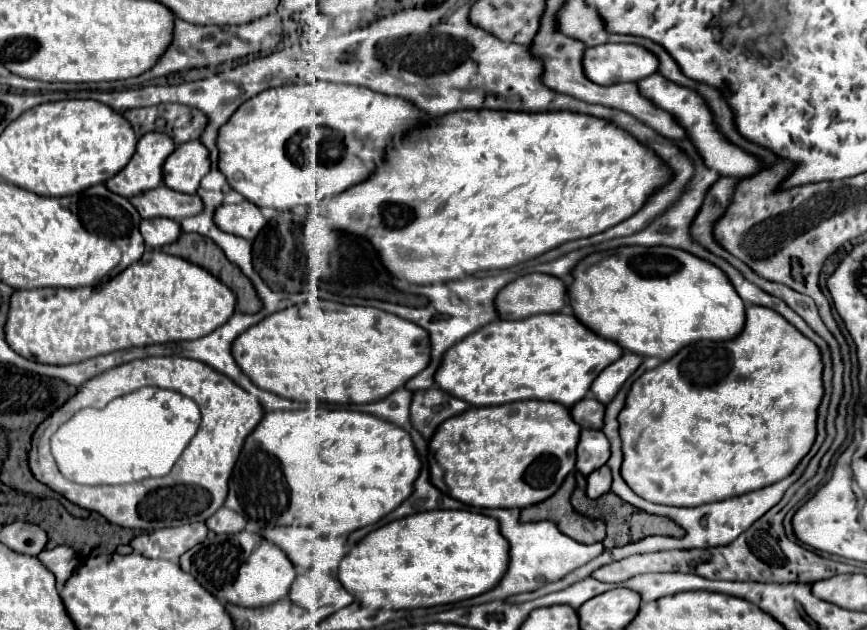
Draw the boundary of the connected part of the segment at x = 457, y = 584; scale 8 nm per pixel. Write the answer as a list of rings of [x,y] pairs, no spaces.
[[[423,511],[371,531],[341,561],[343,587],[363,607],[417,609],[457,603],[495,587],[507,571],[509,543],[493,517],[471,511]]]

